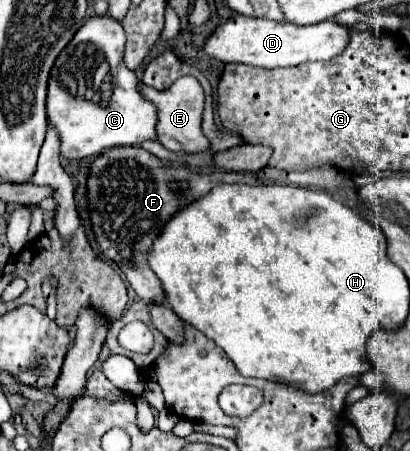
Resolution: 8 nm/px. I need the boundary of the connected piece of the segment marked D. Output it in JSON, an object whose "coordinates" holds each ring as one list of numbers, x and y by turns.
{"coordinates":[[235,16,219,24,219,28,205,42,205,52,221,62,241,62,259,68,279,68,279,66,299,66,315,60,331,60,339,56,347,44,349,44,349,28,333,20,325,20,313,26,297,26,291,22]]}

